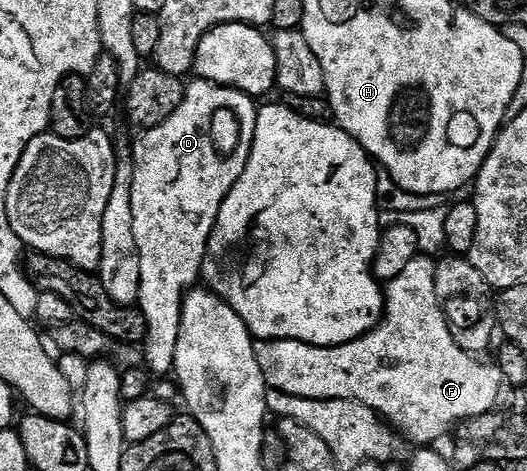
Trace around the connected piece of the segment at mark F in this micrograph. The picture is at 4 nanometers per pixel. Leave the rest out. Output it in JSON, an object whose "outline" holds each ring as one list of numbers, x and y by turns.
{"outline":[[426,256,409,260,409,265,406,266,405,272,401,272,401,276,397,276,391,282,386,283,383,319,368,334,361,336,357,340,346,342,340,346,310,346,307,342,294,342,288,338,256,341,255,355,257,356,257,364,261,364,263,379,267,381,268,387,285,392,289,396,301,396,302,398,352,398,357,400,361,404,376,410,402,437,404,434,412,442,412,447,415,448,430,447,432,444,435,444,438,438,445,437,450,430,452,433,453,428,458,427,460,422,468,422,470,418,492,413,496,409,495,401,498,400,499,393,505,390,503,374,494,361,483,362,487,360,480,360,476,355,465,352,459,347,457,340,453,340,451,326,447,322,447,317,443,315,442,304,437,300,437,284,435,283,436,265,436,259,426,258]]}

